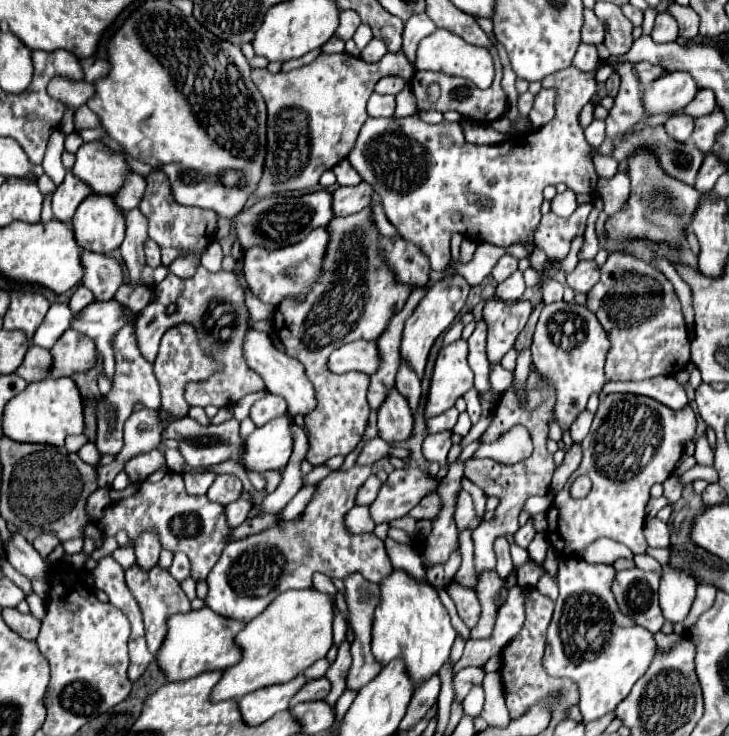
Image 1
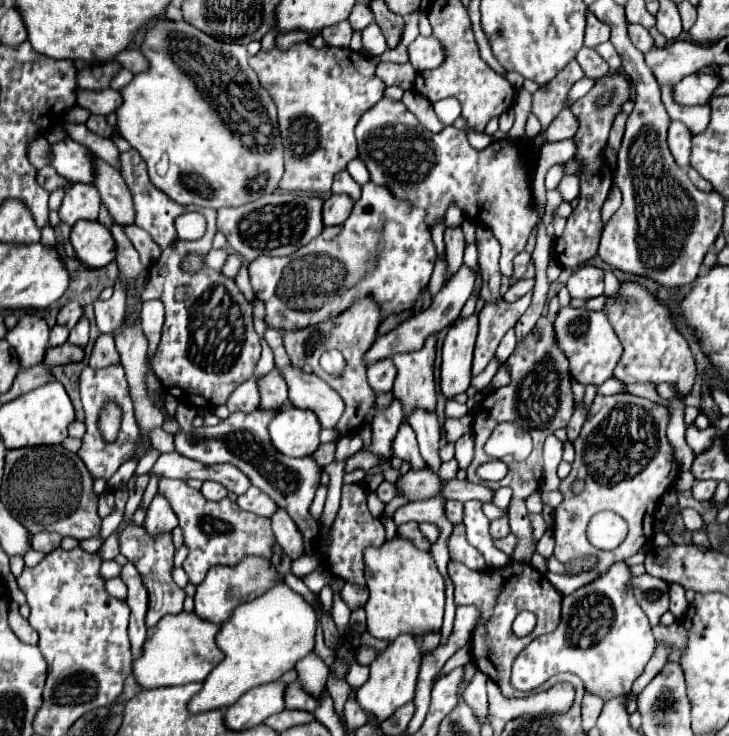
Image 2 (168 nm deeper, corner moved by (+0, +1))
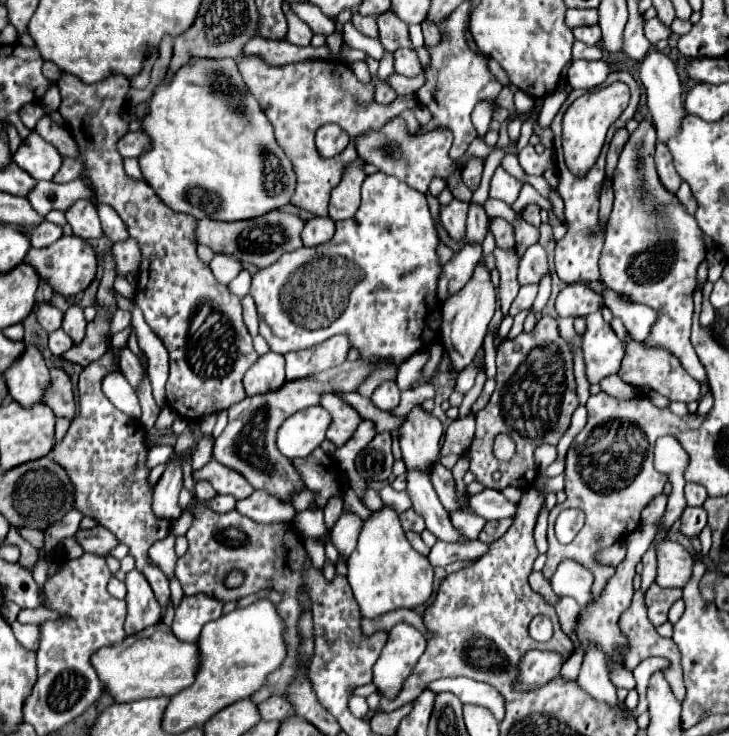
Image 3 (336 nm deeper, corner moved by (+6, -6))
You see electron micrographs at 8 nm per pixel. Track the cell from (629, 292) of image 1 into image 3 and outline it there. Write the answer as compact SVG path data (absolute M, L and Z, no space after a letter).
M628 340L626 346L626 356L622 360L622 368L618 372L618 376L634 386L650 386L654 392L666 396L668 400L680 400L680 402L692 402L700 398L700 382L690 378L688 372L682 368L682 364L676 360L676 356L672 356L666 350L660 348L646 348L642 342L636 340Z

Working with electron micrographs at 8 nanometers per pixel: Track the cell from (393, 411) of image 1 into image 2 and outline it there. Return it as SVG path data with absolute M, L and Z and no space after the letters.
M404 421L392 441L392 457L400 457L400 459L408 459L412 469L420 469L426 467L426 463L422 461L420 453L418 453L418 443L414 437L414 431L410 429L410 425Z

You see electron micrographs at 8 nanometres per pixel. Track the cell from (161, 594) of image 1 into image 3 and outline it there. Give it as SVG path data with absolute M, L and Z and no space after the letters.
M130 328L116 332L112 336L112 350L80 372L80 414L72 420L62 442L54 444L52 458L68 472L68 478L74 484L74 508L84 516L92 516L98 524L108 528L120 544L130 548L130 554L136 558L136 568L146 576L164 608L170 600L168 578L162 570L150 566L146 552L156 540L168 536L170 522L160 520L152 512L154 484L148 482L146 430L138 420L120 412L102 392L102 378L112 370L118 370L118 352L128 344L130 332Z

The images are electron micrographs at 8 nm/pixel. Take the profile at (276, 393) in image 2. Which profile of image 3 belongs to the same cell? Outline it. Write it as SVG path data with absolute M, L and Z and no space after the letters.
M268 352L256 360L256 364L244 376L244 390L248 396L264 394L280 388L286 382L284 378L284 356Z

